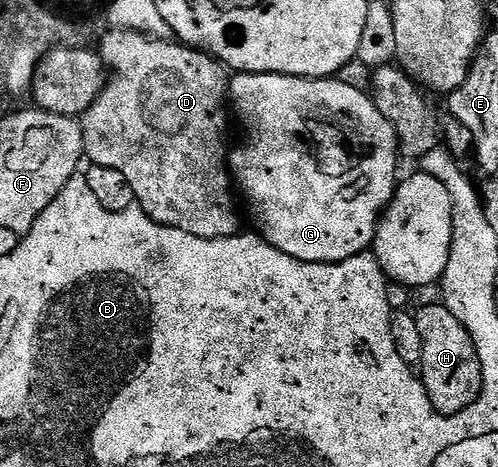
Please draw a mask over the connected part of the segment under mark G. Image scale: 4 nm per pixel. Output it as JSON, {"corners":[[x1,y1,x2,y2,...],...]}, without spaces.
{"corners":[[243,72,234,75,227,84,227,100,235,113,235,120,241,123,245,131,245,145,229,152,229,170,233,183,245,195,249,208,253,211,253,220,257,223,256,231,275,250,283,250,283,254,291,254,291,258,299,258,312,264,342,264,352,256,360,257,361,252,370,251,373,239,377,237,377,226,389,203,393,201,393,193,397,191,397,160,399,161,399,145,397,135,379,114,372,95,368,91,360,92,353,84,344,84,341,78,306,78,304,76,280,76,274,72]]}

